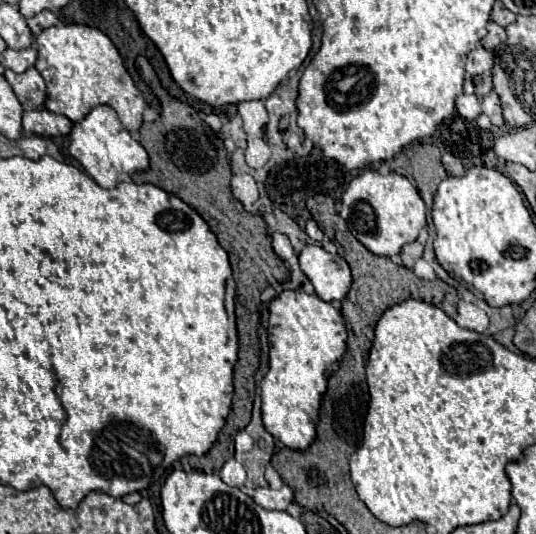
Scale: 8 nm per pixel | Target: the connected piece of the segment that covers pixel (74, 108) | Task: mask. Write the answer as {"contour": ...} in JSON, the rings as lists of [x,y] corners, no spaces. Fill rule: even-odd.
{"contour":[[[66,24],[42,30],[38,36],[38,60],[36,70],[46,82],[46,102],[44,108],[80,122],[92,108],[106,104],[116,110],[122,126],[136,136],[142,126],[142,112],[146,102],[134,86],[134,80],[124,68],[124,62],[110,42],[110,38],[92,26]]]}

